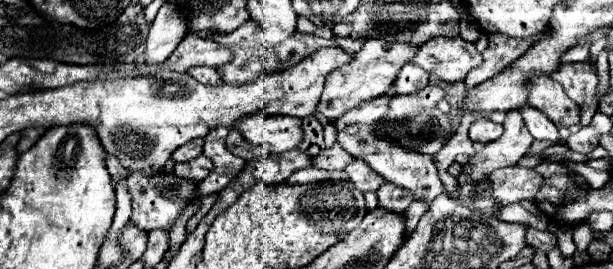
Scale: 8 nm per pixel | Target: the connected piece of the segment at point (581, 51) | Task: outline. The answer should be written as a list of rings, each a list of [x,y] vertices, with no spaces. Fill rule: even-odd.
[[[590,42],[578,44],[578,46],[572,48],[572,52],[566,52],[566,54],[564,54],[564,60],[562,60],[562,62],[568,62],[568,60],[586,60],[588,50],[590,50]]]

